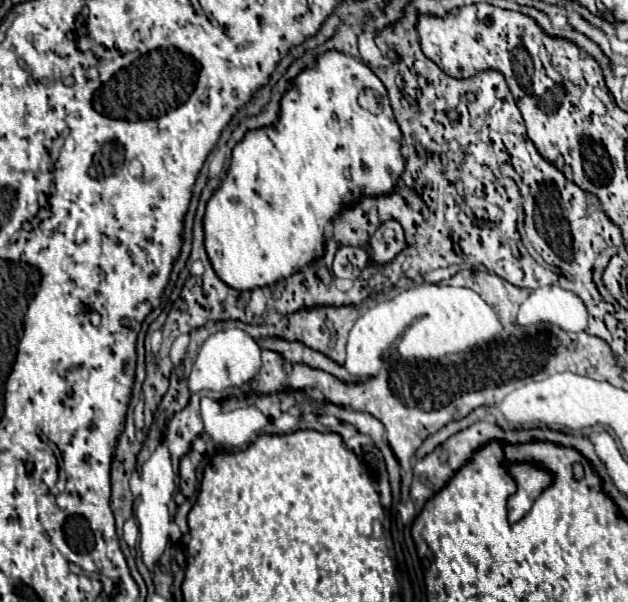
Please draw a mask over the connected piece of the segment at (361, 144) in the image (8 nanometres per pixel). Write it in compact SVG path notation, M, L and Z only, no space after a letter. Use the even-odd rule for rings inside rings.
M337 49L325 51L317 57L317 65L315 67L307 67L303 69L293 83L289 83L289 87L285 89L281 101L279 101L279 113L277 113L277 121L269 127L259 127L259 129L251 129L245 133L245 137L235 145L233 149L233 157L231 157L231 165L227 169L225 179L221 181L221 185L213 191L211 199L207 201L207 209L205 209L205 217L203 217L203 231L205 231L205 249L209 255L209 261L217 273L217 277L221 281L225 281L229 287L237 289L237 291L249 291L253 287L265 287L265 285L273 285L275 281L281 281L283 277L289 277L291 273L303 269L303 265L307 265L307 261L313 261L315 257L319 257L319 249L323 249L323 237L325 237L325 225L335 219L335 213L339 213L339 209L343 205L351 205L351 201L355 201L355 197L359 197L359 193L391 193L391 189L395 187L397 179L403 173L403 157L399 153L399 141L401 141L401 129L393 117L389 99L387 99L387 91L383 87L383 83L379 81L379 77L369 69L369 65L365 65L361 59L355 59L351 55L345 55ZM363 89L371 89L377 97L379 103L383 103L383 111L381 113L371 113L367 109L363 109L359 105L359 93Z

